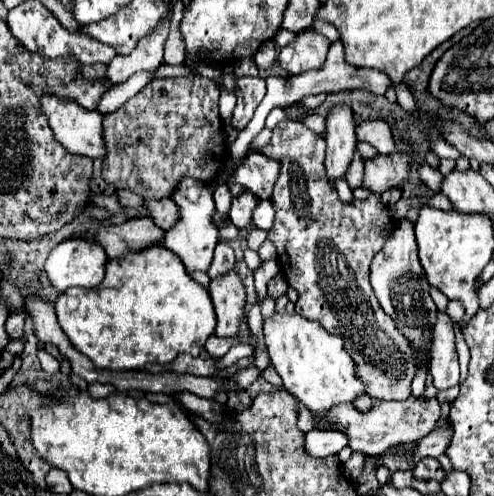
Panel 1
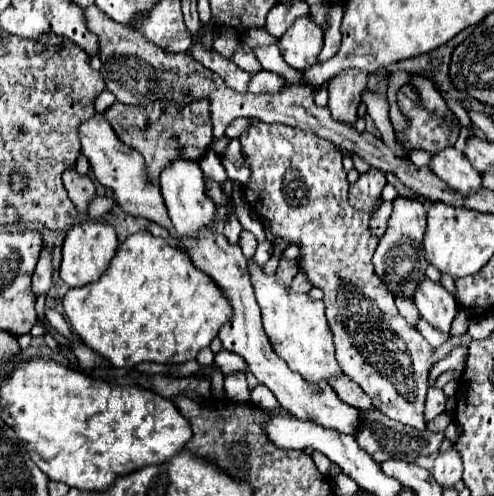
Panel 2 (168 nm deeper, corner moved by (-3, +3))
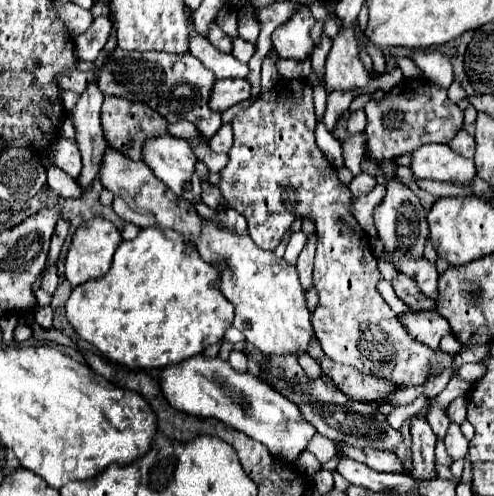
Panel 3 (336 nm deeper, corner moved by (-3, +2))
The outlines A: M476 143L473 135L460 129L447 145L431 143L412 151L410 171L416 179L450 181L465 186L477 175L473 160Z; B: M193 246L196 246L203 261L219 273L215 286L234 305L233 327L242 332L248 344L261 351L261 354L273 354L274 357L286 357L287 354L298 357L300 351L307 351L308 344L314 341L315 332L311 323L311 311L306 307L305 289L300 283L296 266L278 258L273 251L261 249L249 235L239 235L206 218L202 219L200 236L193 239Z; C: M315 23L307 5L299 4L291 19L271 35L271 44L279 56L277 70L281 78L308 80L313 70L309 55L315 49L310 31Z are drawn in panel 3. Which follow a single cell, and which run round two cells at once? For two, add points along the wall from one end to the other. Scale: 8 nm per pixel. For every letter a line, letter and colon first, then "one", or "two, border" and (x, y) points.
A: two, border (447, 146), (457, 154), (472, 159)
B: one
C: two, border (308, 55), (304, 61), (279, 58)

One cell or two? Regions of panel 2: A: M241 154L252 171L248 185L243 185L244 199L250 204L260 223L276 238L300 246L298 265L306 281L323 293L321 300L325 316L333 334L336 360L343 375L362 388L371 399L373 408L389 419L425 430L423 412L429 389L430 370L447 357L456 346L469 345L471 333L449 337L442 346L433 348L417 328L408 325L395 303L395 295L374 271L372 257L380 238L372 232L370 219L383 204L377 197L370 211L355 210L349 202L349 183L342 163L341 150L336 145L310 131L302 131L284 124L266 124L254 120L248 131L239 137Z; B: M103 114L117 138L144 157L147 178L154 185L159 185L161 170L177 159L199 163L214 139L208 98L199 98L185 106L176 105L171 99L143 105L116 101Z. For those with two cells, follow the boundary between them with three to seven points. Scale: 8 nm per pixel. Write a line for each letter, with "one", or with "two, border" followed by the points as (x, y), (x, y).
A: one
B: one

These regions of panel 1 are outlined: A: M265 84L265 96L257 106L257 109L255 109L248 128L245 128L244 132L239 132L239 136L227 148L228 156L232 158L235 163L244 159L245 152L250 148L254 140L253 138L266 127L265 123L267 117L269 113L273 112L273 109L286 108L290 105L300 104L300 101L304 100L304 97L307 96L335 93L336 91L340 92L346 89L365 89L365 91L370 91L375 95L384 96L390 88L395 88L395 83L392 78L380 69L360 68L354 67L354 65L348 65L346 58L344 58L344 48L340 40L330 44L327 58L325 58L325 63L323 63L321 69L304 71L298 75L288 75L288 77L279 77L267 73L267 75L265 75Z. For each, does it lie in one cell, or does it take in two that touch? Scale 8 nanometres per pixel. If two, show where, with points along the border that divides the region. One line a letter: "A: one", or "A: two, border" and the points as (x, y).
A: one

